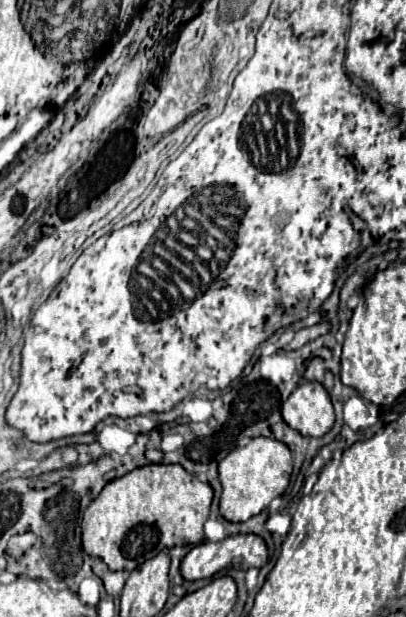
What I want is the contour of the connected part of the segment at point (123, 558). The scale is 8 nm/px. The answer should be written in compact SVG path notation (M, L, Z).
M179 465L137 467L131 473L109 481L85 509L81 521L83 549L87 555L103 559L111 571L131 573L135 567L139 567L147 559L153 559L163 549L171 549L173 545L199 545L203 541L203 525L209 517L211 499L211 487L197 481L197 477L183 471L183 467Z

